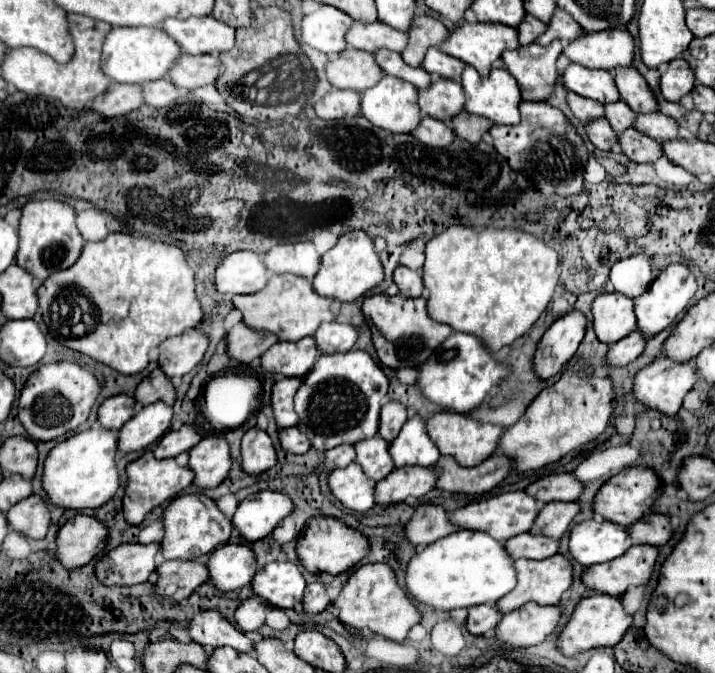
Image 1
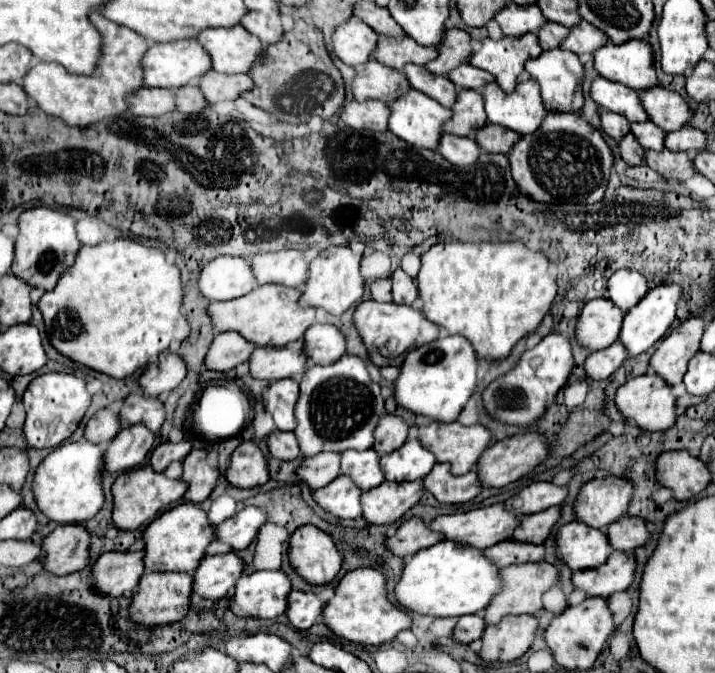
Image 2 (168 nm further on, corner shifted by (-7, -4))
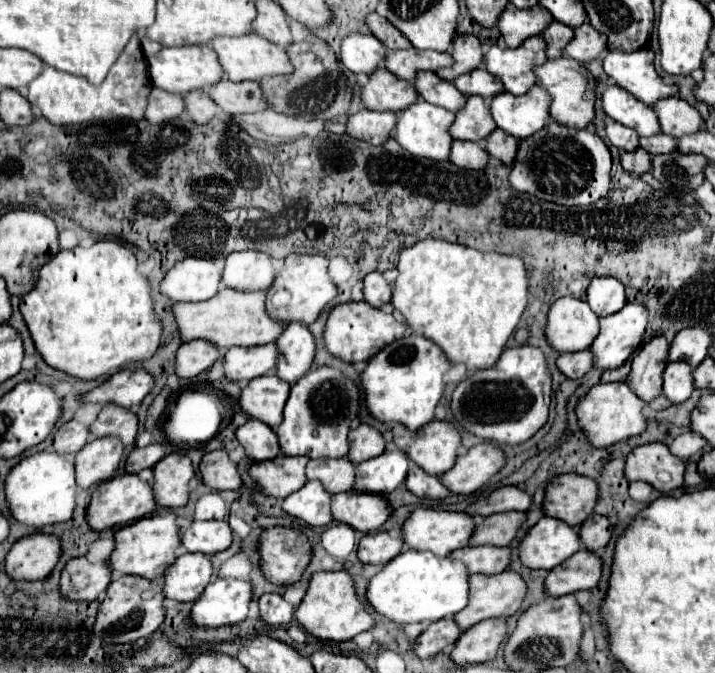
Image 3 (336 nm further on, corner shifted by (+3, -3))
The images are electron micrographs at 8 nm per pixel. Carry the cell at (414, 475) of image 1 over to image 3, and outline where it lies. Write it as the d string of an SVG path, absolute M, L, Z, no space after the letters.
M341 492L333 496L333 516L359 532L377 530L391 516L391 504L381 494L371 492Z

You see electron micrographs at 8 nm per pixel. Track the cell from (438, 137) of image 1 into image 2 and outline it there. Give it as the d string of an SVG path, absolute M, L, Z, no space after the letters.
M443 133L439 153L453 165L473 165L479 159L481 147L471 137L457 137Z

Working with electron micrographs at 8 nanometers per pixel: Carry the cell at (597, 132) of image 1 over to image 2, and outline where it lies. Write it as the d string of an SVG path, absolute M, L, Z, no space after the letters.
M627 135L619 141L619 153L623 157L623 161L627 161L629 167L639 167L643 165L643 153L645 149L639 145L639 141L635 141L633 135Z

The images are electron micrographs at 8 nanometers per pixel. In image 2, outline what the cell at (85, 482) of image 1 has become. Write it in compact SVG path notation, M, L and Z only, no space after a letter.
M85 439L75 443L65 443L55 447L35 469L33 475L33 495L39 511L61 525L79 525L93 519L103 505L101 487L101 465L103 465L103 445L93 445Z

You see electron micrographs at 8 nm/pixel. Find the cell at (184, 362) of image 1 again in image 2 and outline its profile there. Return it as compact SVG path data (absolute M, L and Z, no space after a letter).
M165 351L157 363L149 363L139 377L139 389L145 397L159 397L175 389L185 377L185 363L179 355Z

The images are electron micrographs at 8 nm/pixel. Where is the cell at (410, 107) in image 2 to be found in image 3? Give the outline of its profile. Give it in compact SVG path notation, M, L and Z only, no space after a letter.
M419 98L415 104L411 104L409 108L399 112L395 128L393 128L393 138L413 156L423 156L423 158L431 158L431 160L447 160L449 144L453 142L447 128L449 128L449 122L453 122L453 116L455 116L453 112L433 106Z

